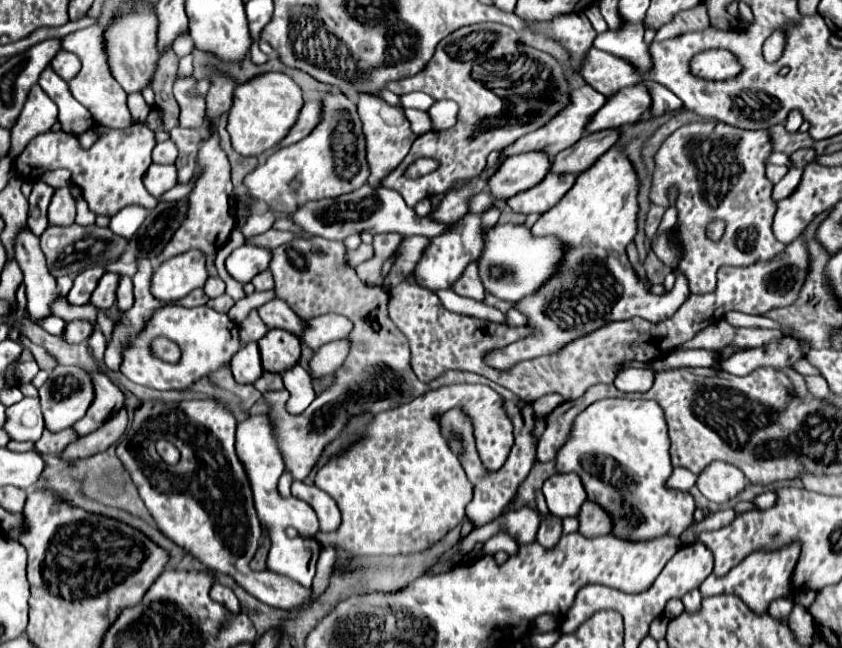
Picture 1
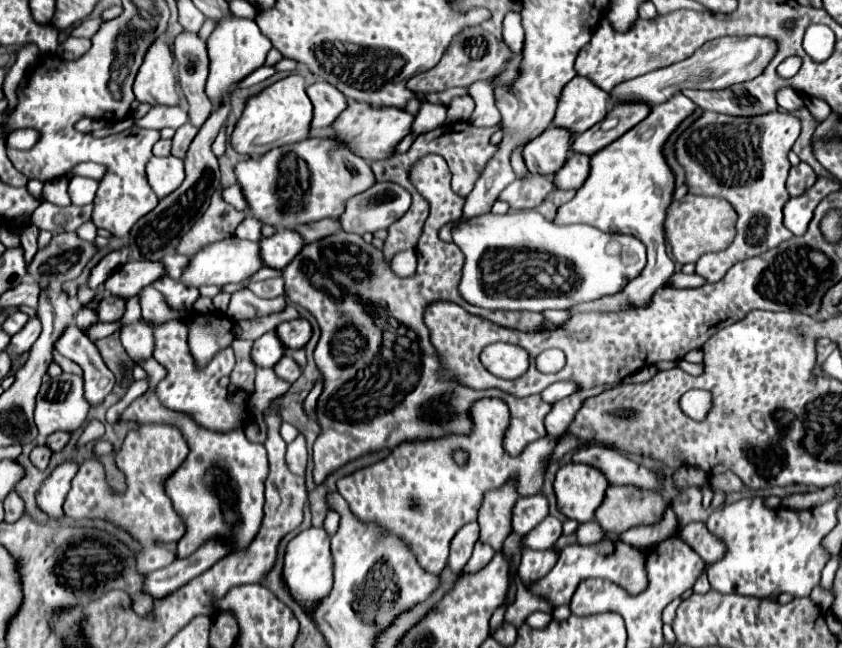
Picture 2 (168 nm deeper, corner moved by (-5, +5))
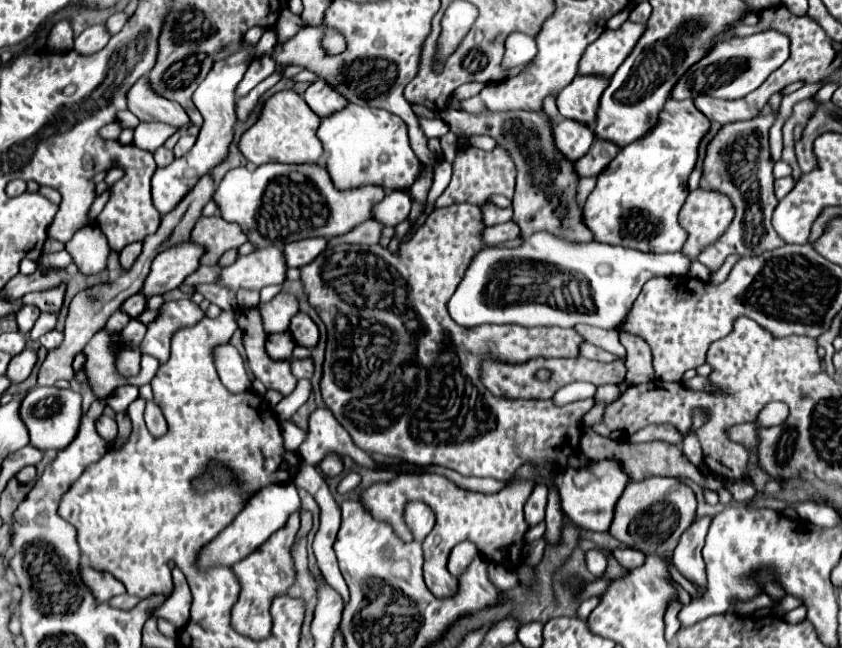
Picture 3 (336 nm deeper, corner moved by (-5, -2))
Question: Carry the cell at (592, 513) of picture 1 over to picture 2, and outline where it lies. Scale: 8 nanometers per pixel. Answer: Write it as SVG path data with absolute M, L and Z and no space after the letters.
M610 486L596 510L596 522L606 534L622 534L636 524L654 524L662 518L668 500L648 490Z

